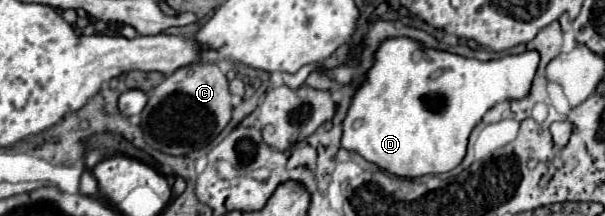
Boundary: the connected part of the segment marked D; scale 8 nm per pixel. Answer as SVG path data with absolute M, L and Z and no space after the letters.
M412 37L384 39L374 51L374 65L364 75L358 91L354 91L350 109L342 123L342 147L358 151L366 161L398 175L420 177L430 173L448 173L462 163L472 129L482 121L488 109L496 103L522 99L530 93L534 73L538 69L540 53L526 51L520 55L506 55L492 61L478 61L460 57L450 51L424 47Z

